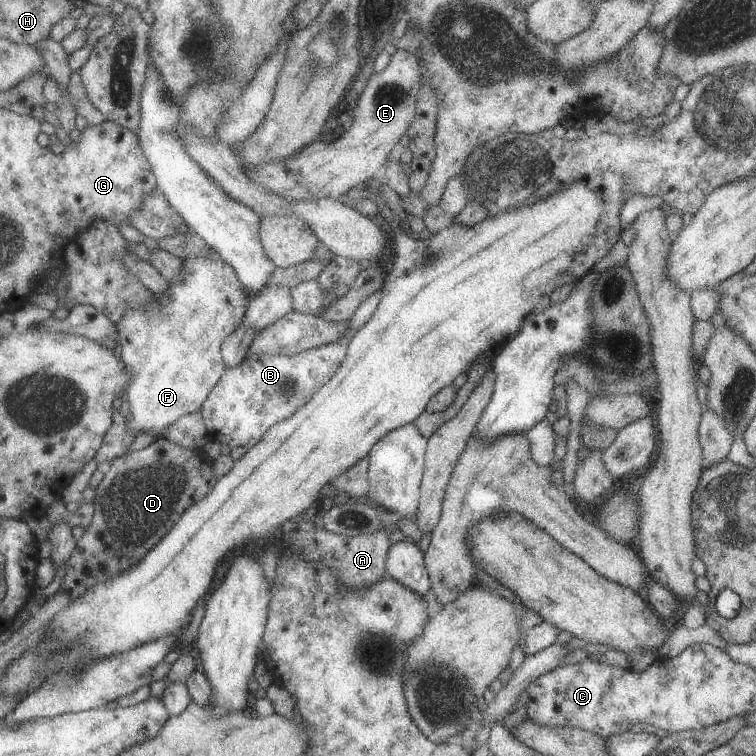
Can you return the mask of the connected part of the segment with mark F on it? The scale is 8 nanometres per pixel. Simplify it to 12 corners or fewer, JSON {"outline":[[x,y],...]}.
{"outline":[[215,251],[116,322],[126,429],[198,411],[250,299]]}

